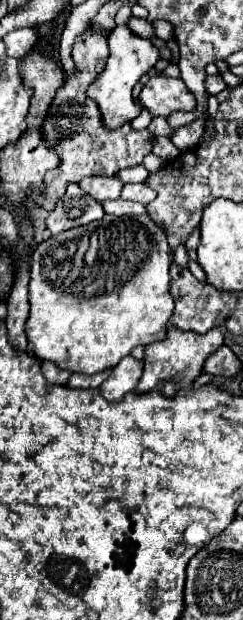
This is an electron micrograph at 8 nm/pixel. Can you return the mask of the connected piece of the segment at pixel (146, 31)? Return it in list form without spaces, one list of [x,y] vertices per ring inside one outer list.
[[[131,16],[131,20],[127,22],[127,26],[139,34],[141,38],[147,38],[147,40],[153,40],[155,38],[155,30],[153,30],[153,24],[149,20],[141,20],[141,18],[135,18]]]

